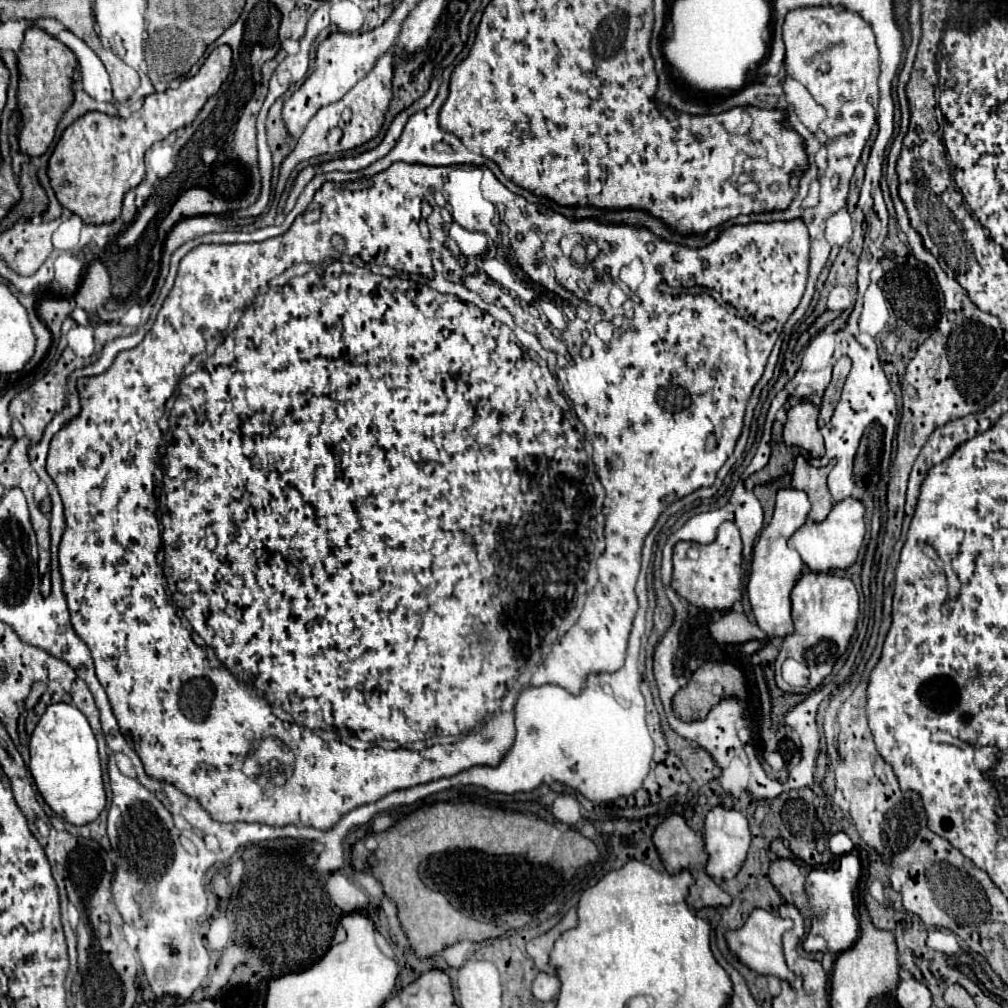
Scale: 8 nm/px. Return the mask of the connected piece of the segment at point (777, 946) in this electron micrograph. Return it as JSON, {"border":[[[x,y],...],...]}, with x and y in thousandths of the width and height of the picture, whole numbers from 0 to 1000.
{"border":[[[747,902],[743,912],[739,914],[739,918],[735,922],[721,924],[719,932],[721,932],[724,943],[727,943],[733,949],[733,953],[737,957],[741,957],[743,961],[751,963],[753,967],[767,967],[771,971],[779,971],[779,973],[787,975],[789,967],[781,961],[777,941],[775,941],[775,928],[783,920],[787,920],[785,912],[777,912],[771,906],[763,906],[759,902]]]}

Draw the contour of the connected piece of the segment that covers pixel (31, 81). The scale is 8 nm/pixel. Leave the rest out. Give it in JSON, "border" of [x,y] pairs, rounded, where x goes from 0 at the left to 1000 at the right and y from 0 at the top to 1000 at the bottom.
{"border":[[[31,25],[25,31],[25,41],[17,53],[19,66],[19,88],[17,88],[17,110],[19,110],[19,150],[29,156],[39,156],[47,150],[55,136],[57,122],[64,108],[72,102],[72,72],[76,66],[74,55],[59,39],[49,37],[41,27]]]}

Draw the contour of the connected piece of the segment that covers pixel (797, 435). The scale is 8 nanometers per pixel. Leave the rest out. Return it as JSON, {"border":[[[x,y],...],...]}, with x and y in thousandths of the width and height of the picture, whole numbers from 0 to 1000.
{"border":[[[797,398],[785,404],[781,408],[781,418],[777,424],[779,441],[797,443],[799,447],[805,449],[805,453],[816,453],[818,443],[811,424],[811,412],[813,412],[813,404],[807,402],[805,398]]]}

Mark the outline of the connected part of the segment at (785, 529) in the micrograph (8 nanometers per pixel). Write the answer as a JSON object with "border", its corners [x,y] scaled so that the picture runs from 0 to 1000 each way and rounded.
{"border":[[[773,485],[767,515],[755,527],[755,531],[751,535],[751,541],[747,545],[747,561],[745,561],[743,580],[741,580],[741,592],[745,596],[745,604],[747,604],[751,620],[763,632],[779,632],[779,630],[787,628],[783,588],[785,588],[787,580],[791,578],[791,574],[797,566],[797,557],[795,557],[791,547],[781,543],[781,537],[793,523],[799,521],[803,505],[805,505],[805,499],[799,491],[799,487]]]}

